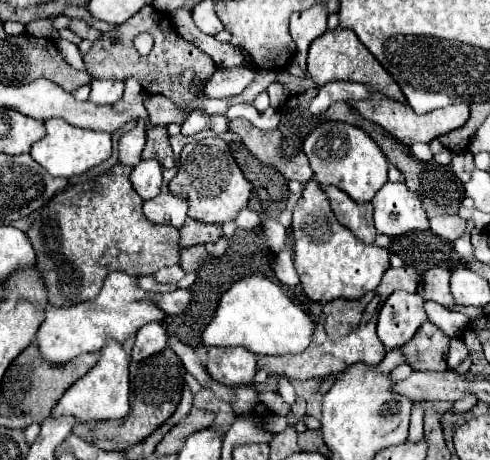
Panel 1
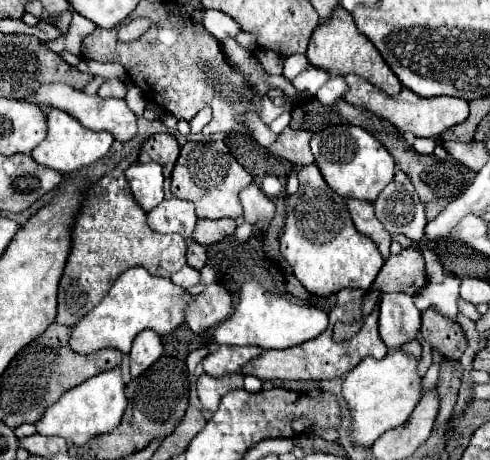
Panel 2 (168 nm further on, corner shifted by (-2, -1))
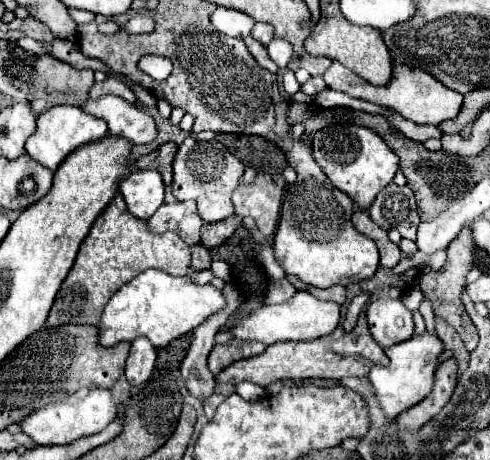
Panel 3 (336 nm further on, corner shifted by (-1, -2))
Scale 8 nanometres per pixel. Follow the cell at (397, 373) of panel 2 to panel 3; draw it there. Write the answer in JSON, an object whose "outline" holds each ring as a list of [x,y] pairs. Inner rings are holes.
{"outline":[[[425,331],[423,335],[413,335],[405,343],[391,345],[387,349],[387,357],[391,361],[389,367],[373,367],[369,373],[369,379],[377,393],[377,401],[385,411],[387,419],[399,417],[405,409],[423,401],[431,393],[433,377],[435,377],[435,369],[439,365],[441,353],[443,353],[443,343],[437,339],[435,333],[429,333],[429,331]]]}

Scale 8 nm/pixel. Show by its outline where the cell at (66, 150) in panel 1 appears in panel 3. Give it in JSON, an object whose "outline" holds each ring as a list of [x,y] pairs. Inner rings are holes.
{"outline":[[[57,105],[57,107],[51,107],[47,109],[45,113],[41,113],[35,121],[37,129],[35,129],[35,135],[31,135],[25,143],[25,151],[35,159],[39,161],[41,165],[45,165],[47,169],[55,171],[63,159],[73,153],[77,147],[85,145],[85,143],[91,143],[91,141],[97,141],[97,139],[103,139],[107,135],[107,123],[99,117],[93,117],[85,111],[81,111],[79,107],[73,107],[73,105]]]}

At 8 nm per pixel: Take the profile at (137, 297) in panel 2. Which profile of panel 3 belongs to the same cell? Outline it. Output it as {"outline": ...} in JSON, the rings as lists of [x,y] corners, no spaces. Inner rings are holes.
{"outline":[[[147,269],[123,285],[107,303],[99,321],[101,345],[109,347],[119,341],[147,337],[153,347],[165,347],[173,339],[195,331],[211,315],[225,309],[225,295],[213,285],[197,285],[187,277],[167,275],[159,269]]]}

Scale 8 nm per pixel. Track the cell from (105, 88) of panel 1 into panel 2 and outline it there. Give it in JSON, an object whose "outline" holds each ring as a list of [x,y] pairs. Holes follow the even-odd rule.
{"outline":[[[110,78],[110,80],[104,80],[102,86],[98,88],[98,96],[100,98],[124,98],[126,96],[126,84],[118,78]]]}

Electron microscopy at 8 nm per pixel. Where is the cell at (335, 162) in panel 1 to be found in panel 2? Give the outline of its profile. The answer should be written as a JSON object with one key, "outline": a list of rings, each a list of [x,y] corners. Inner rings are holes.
{"outline":[[[332,126],[316,132],[310,140],[314,160],[326,184],[342,198],[358,198],[374,202],[386,184],[392,182],[396,164],[388,150],[360,126]]]}

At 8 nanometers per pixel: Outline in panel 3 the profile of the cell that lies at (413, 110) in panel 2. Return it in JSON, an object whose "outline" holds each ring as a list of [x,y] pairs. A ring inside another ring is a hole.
{"outline":[[[333,61],[333,65],[323,73],[323,81],[327,83],[329,89],[347,93],[351,97],[357,99],[365,99],[371,101],[375,105],[383,105],[389,107],[397,113],[401,113],[405,119],[413,121],[413,123],[421,123],[421,125],[439,125],[447,119],[453,119],[463,103],[463,95],[445,87],[441,81],[437,81],[433,75],[427,75],[423,69],[413,69],[401,63],[393,61],[393,73],[391,73],[391,81],[383,87],[375,87],[367,81],[363,81],[359,75],[355,75],[353,71],[349,71],[347,67],[343,67],[339,61]]]}

